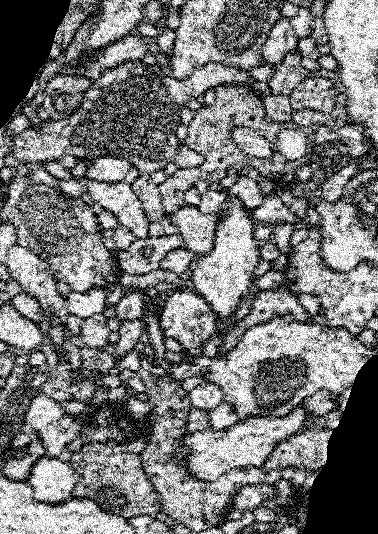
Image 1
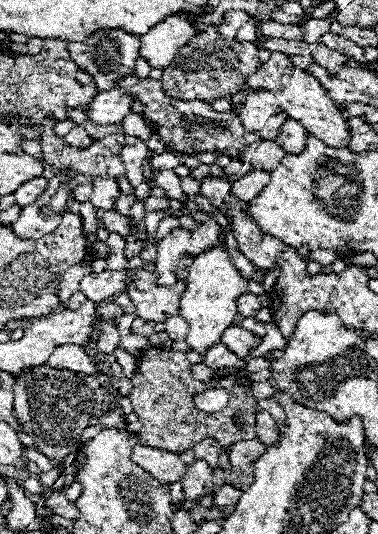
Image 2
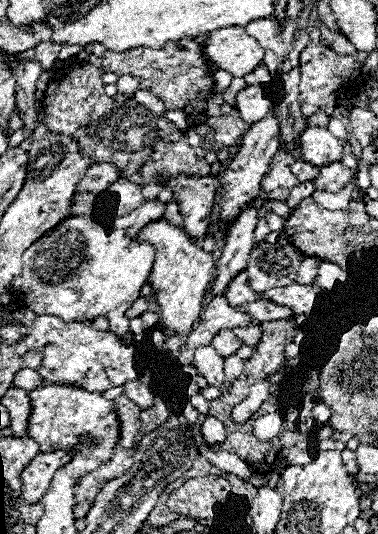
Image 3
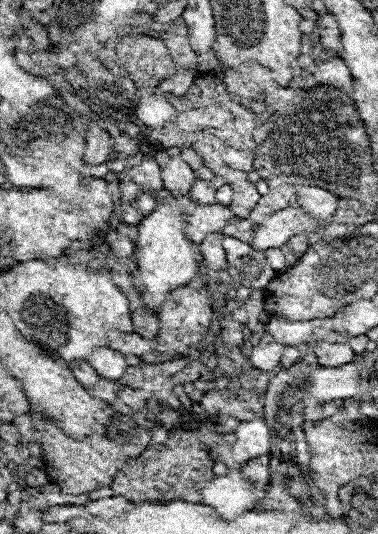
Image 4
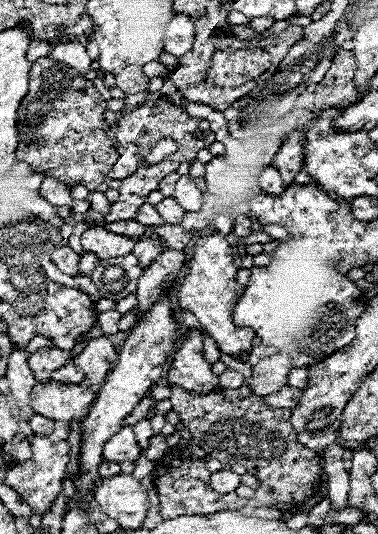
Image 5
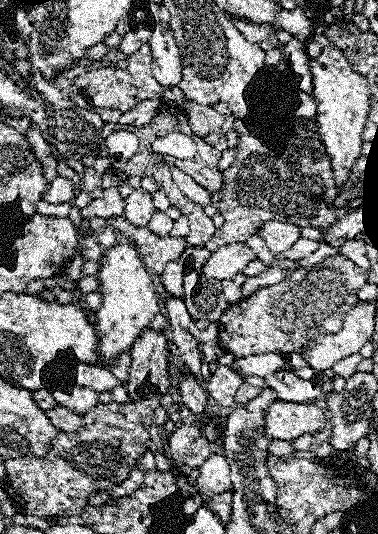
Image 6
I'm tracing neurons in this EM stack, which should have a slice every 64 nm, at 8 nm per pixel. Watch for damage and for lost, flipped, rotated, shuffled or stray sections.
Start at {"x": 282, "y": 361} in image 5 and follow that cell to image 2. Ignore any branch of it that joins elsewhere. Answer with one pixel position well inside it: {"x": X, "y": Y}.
{"x": 266, "y": 156}

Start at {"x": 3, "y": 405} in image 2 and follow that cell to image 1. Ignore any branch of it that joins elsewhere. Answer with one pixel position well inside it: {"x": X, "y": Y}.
{"x": 64, "y": 93}

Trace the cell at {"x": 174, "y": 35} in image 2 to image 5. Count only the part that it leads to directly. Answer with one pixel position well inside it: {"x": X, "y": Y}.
{"x": 120, "y": 497}

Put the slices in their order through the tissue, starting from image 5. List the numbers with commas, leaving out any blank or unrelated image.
5, 3, 6, 4, 1, 2

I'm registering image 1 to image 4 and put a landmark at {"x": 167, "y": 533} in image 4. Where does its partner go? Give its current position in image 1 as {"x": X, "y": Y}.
{"x": 91, "y": 533}

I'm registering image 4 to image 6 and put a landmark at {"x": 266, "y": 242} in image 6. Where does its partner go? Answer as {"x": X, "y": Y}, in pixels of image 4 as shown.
{"x": 310, "y": 209}

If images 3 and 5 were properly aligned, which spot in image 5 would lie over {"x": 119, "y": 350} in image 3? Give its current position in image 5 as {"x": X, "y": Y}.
{"x": 278, "y": 224}

